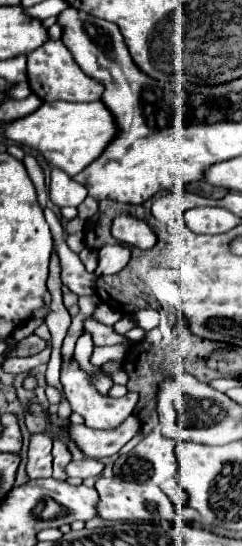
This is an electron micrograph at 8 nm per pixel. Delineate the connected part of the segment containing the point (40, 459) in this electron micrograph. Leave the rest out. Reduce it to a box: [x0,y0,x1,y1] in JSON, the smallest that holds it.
[27,432,53,478]

